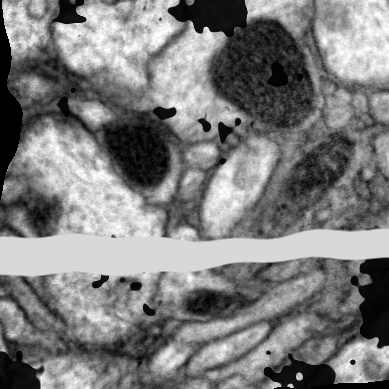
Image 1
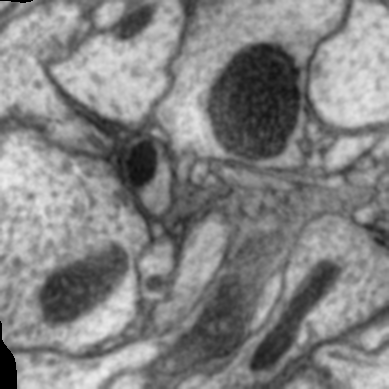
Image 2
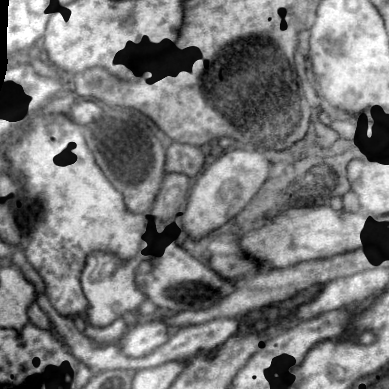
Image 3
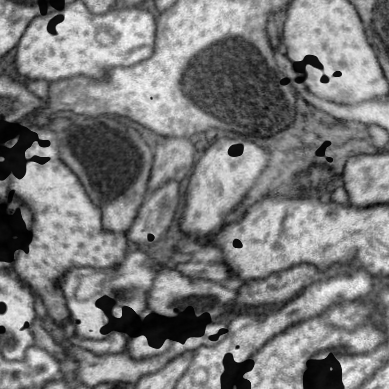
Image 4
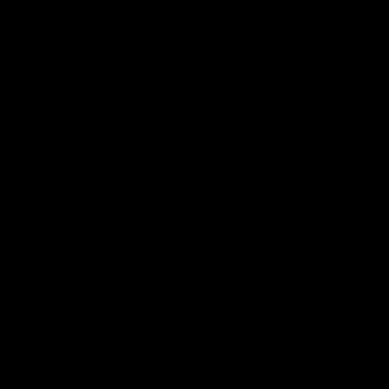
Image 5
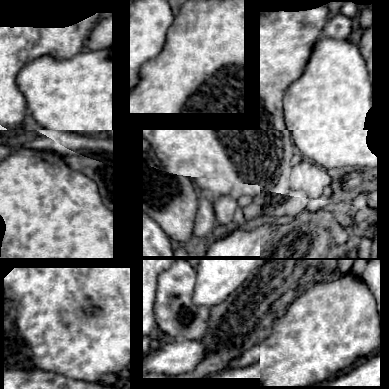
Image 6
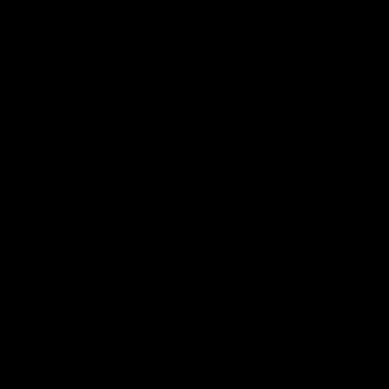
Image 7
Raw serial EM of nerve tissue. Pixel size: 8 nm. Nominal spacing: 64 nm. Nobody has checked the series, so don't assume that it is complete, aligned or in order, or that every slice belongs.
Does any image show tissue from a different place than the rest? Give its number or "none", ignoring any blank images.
none

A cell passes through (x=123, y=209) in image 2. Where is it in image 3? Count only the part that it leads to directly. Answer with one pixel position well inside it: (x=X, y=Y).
(x=81, y=212)

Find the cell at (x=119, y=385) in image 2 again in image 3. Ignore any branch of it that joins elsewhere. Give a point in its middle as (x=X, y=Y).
(x=143, y=338)

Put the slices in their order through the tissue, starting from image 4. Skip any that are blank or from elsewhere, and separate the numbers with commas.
4, 3, 1, 6, 2

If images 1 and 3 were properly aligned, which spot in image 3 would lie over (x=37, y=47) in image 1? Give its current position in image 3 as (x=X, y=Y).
(x=34, y=45)

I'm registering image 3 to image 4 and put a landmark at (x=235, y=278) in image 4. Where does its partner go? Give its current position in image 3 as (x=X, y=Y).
(x=241, y=271)

